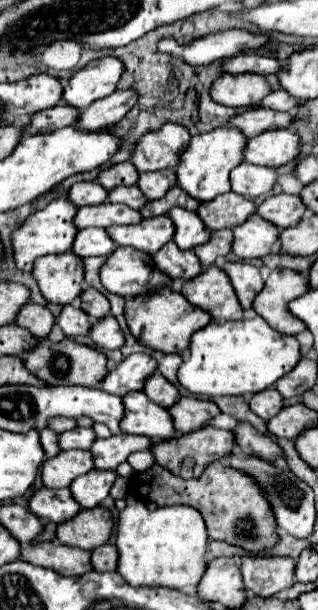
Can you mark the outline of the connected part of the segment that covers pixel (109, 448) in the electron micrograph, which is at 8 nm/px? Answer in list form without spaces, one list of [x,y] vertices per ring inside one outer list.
[[[118,434],[106,440],[96,438],[90,452],[94,458],[94,468],[98,470],[114,470],[120,462],[124,462],[136,450],[148,450],[152,442],[144,436]]]

